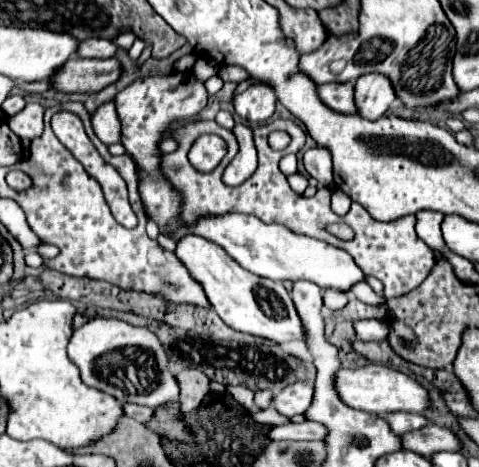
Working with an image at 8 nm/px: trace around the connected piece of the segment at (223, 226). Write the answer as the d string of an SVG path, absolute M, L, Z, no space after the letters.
M223 214L223 216L209 216L201 218L199 222L191 224L187 230L179 230L177 234L183 236L187 232L195 232L227 250L231 258L237 258L237 262L251 270L257 276L269 278L269 280L309 280L315 282L319 288L333 288L339 292L349 292L357 282L365 282L363 270L353 262L353 258L327 242L311 240L309 236L301 236L291 232L289 228L281 224L265 224L255 216L247 214Z

